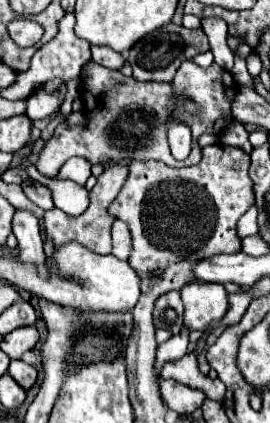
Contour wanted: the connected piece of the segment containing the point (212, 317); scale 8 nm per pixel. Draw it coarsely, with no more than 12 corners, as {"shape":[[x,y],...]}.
{"shape":[[197,281],[181,289],[185,327],[211,329],[227,313],[227,291]]}

